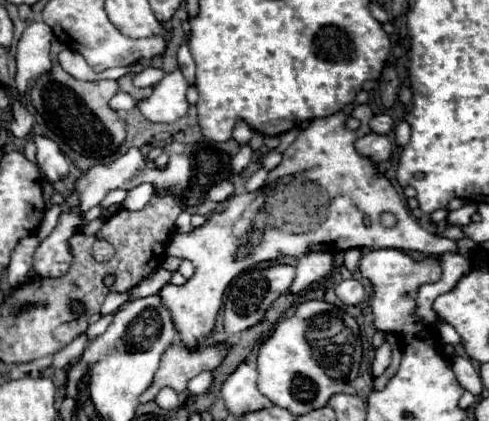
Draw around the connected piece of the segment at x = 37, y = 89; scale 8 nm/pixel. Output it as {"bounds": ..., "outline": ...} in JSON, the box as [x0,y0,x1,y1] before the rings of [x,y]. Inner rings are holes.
{"bounds":[31,52,125,158],"outline":[[[53,52],[53,70],[49,72],[49,76],[41,76],[35,82],[31,102],[45,118],[47,126],[59,138],[63,138],[75,152],[93,158],[103,158],[117,152],[117,148],[125,140],[125,124],[119,120],[117,112],[109,108],[109,98],[113,94],[117,94],[115,80],[101,80],[101,82],[77,80],[61,68]]]}

